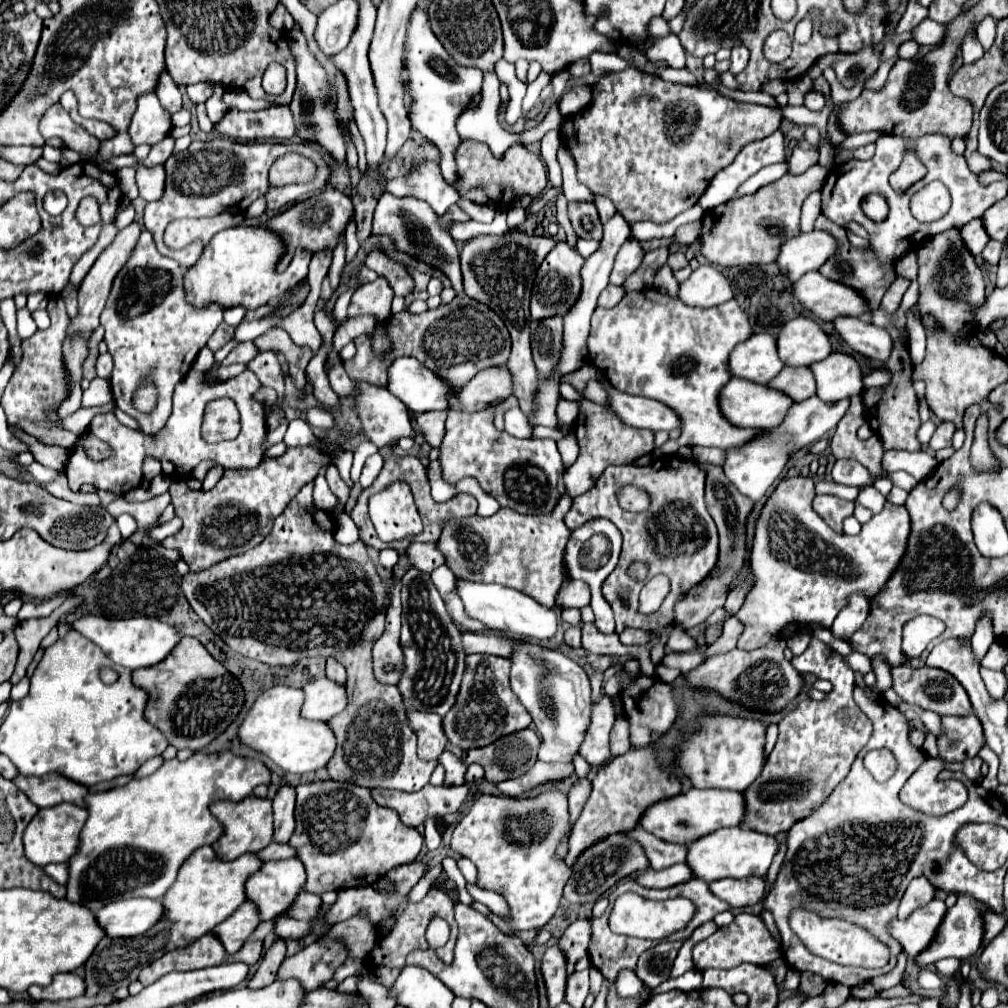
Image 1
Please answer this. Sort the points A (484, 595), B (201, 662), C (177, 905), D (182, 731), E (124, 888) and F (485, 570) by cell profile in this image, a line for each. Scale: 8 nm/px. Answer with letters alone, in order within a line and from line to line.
A
B D
C
E
F

